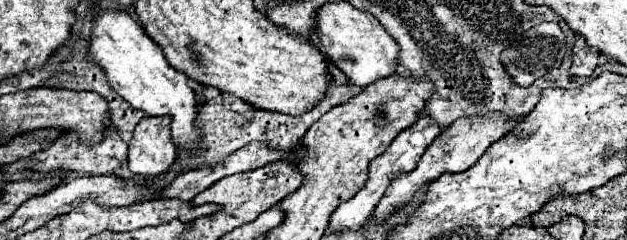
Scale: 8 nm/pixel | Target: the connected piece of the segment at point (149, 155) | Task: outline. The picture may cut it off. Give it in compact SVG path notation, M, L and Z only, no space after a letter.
M170 116L142 118L128 146L128 168L132 174L164 174L176 158L176 146L170 138Z

